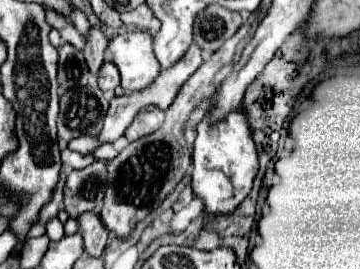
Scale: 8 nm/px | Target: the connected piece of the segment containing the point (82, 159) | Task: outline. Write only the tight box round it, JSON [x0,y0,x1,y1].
[61,148,94,170]

